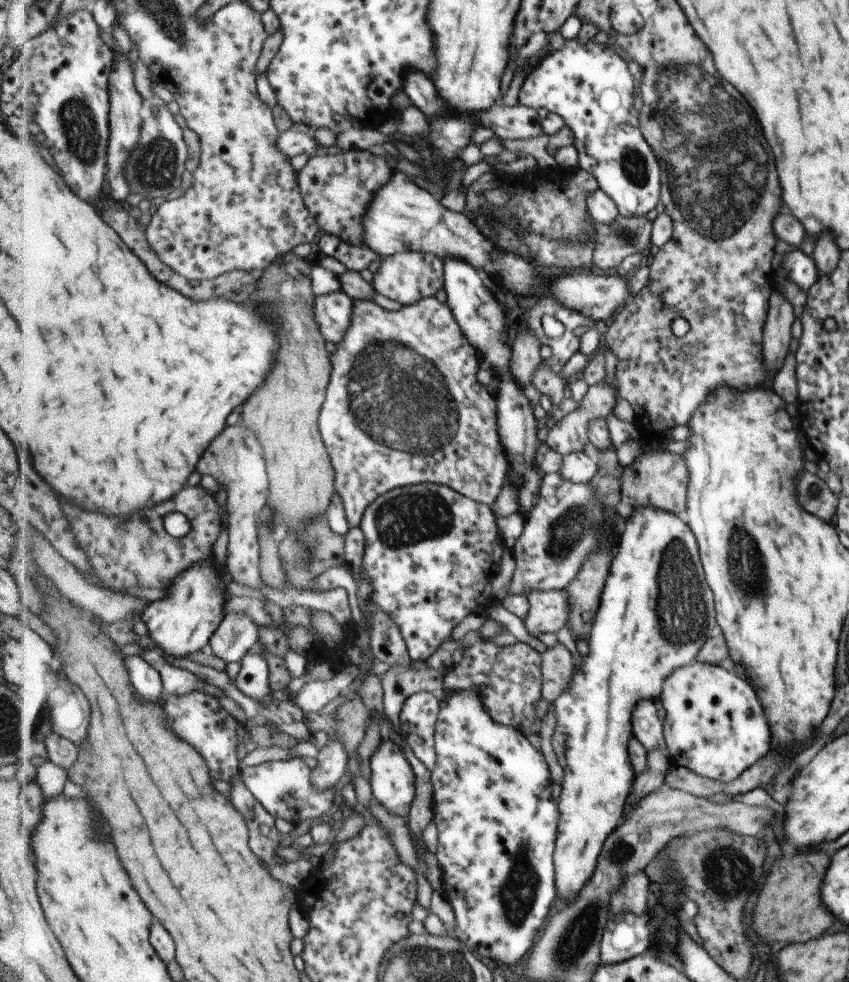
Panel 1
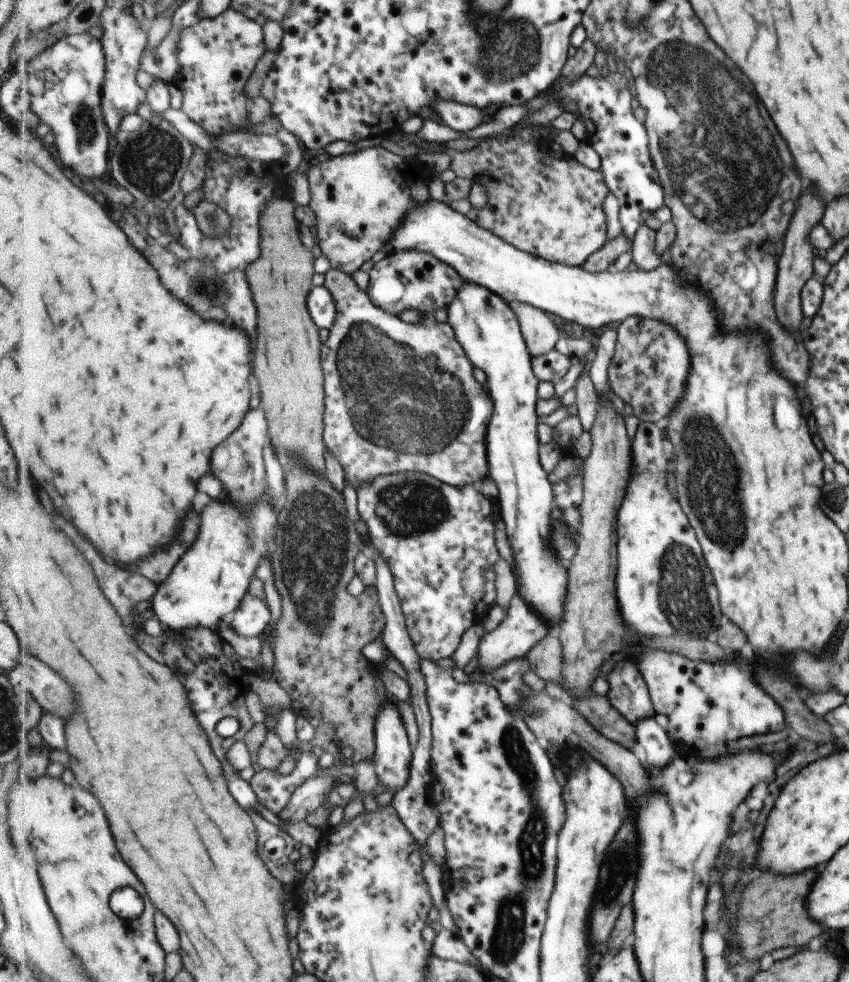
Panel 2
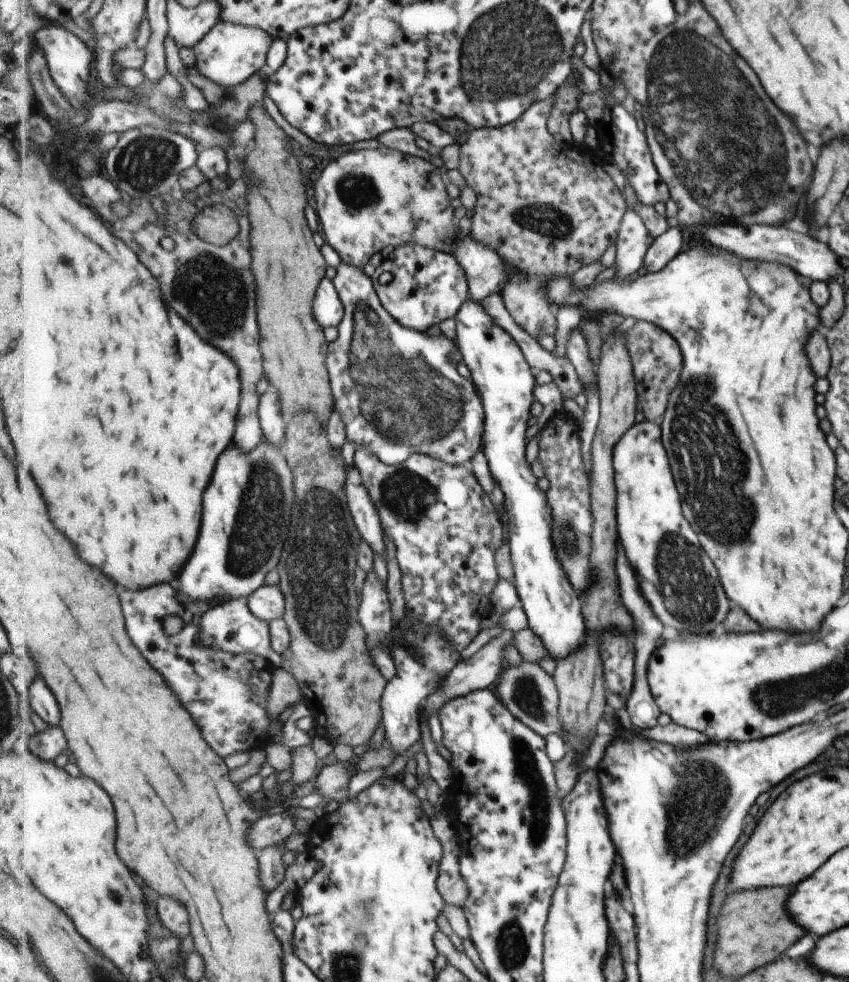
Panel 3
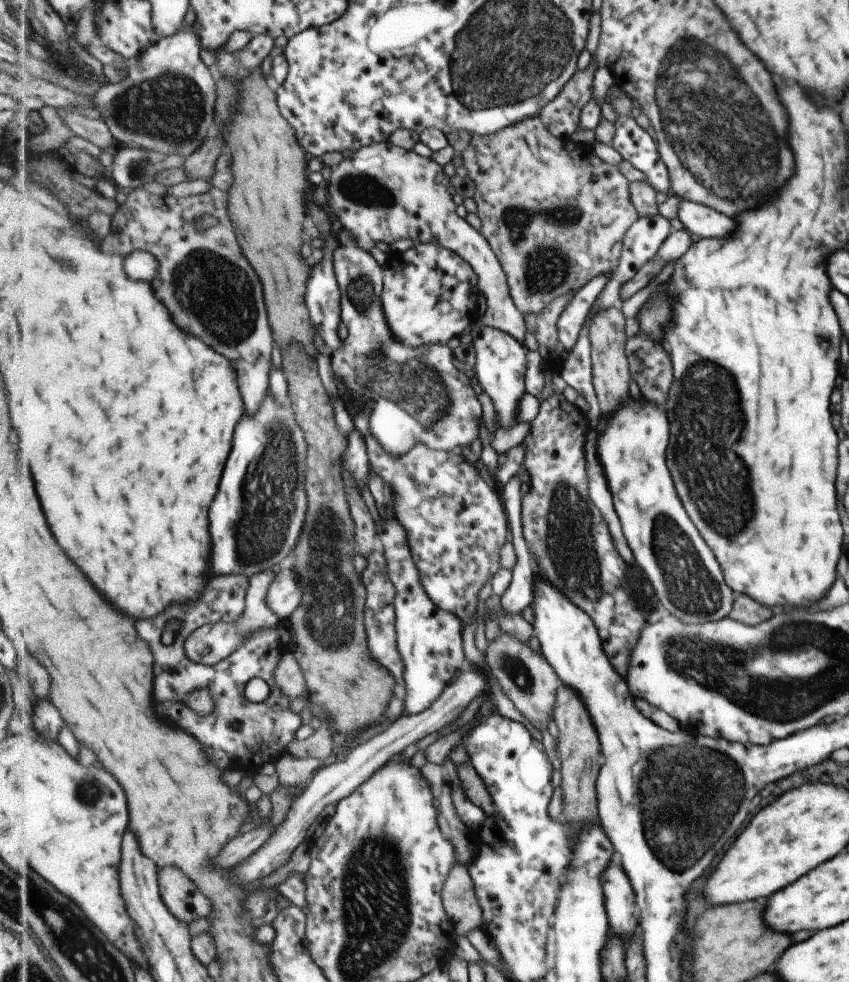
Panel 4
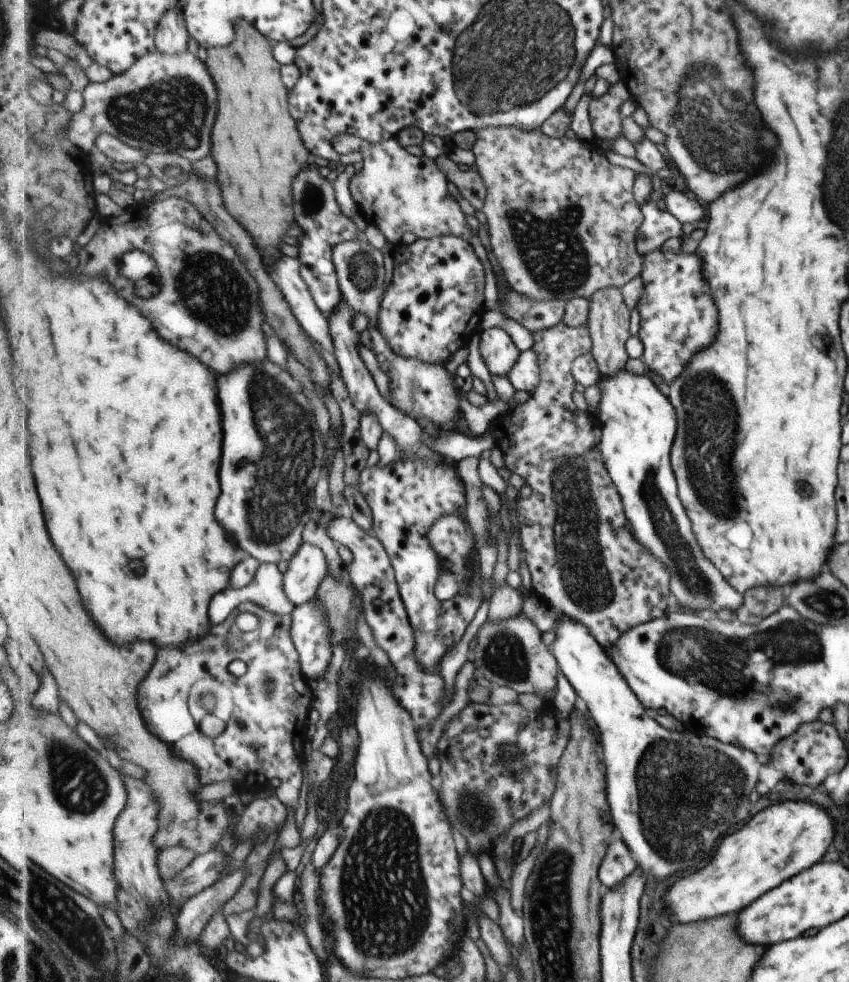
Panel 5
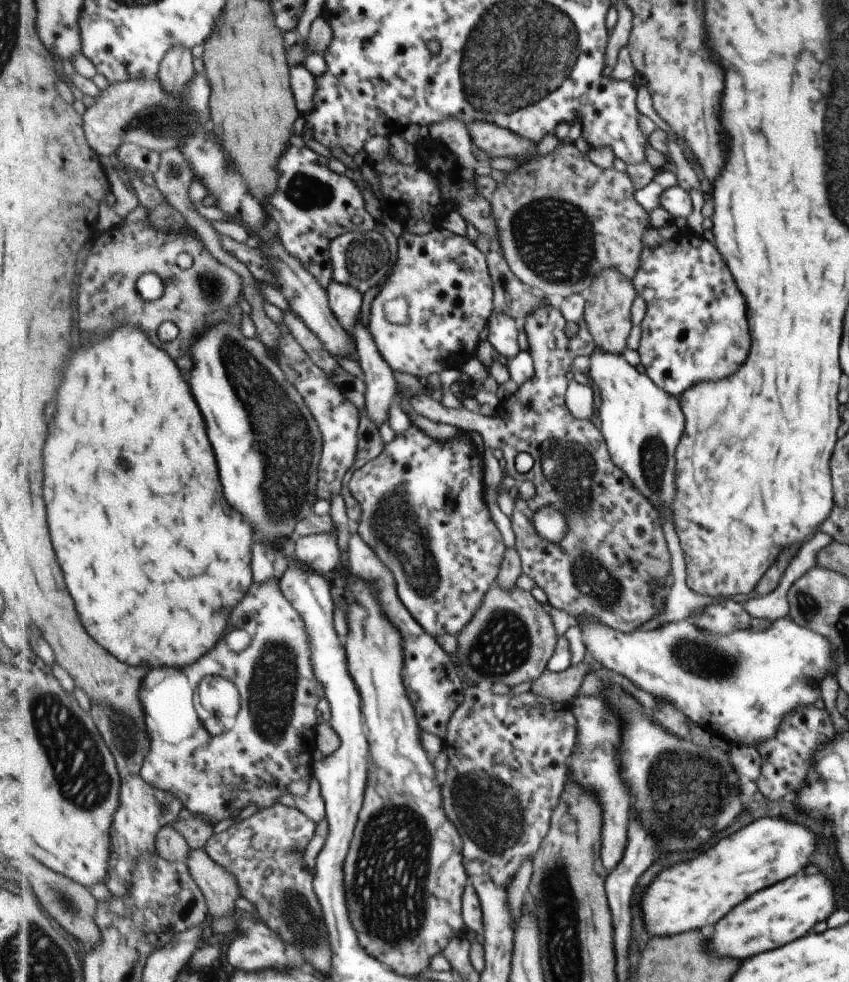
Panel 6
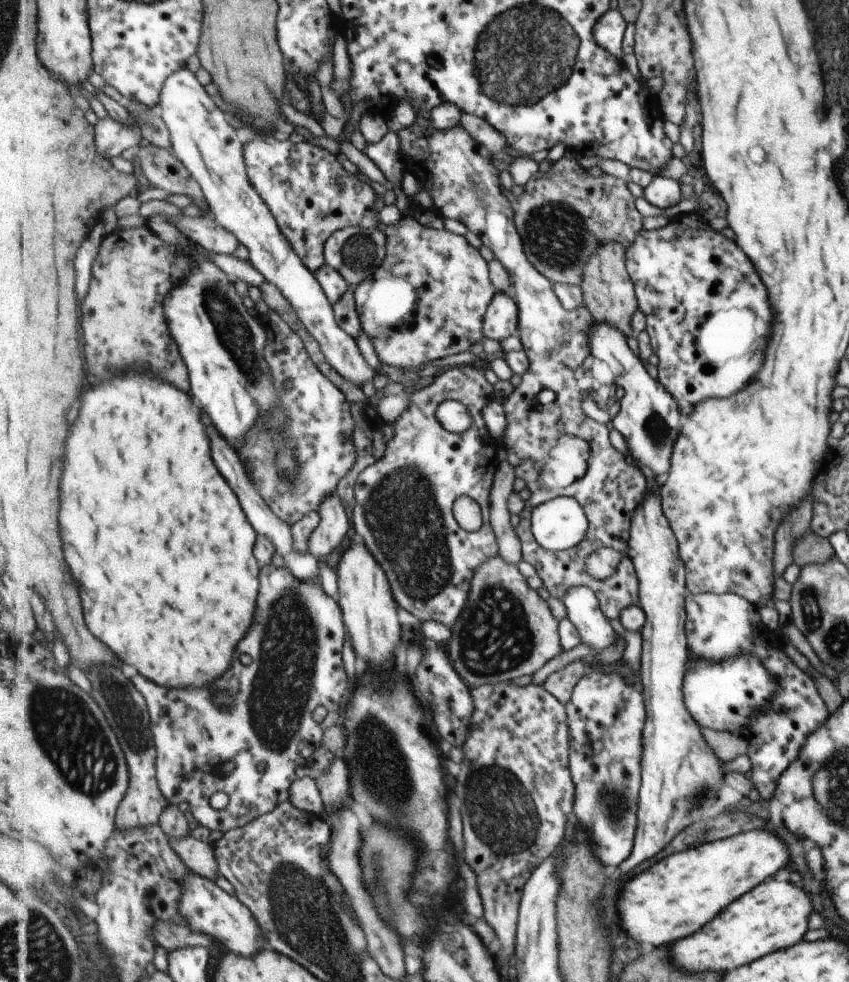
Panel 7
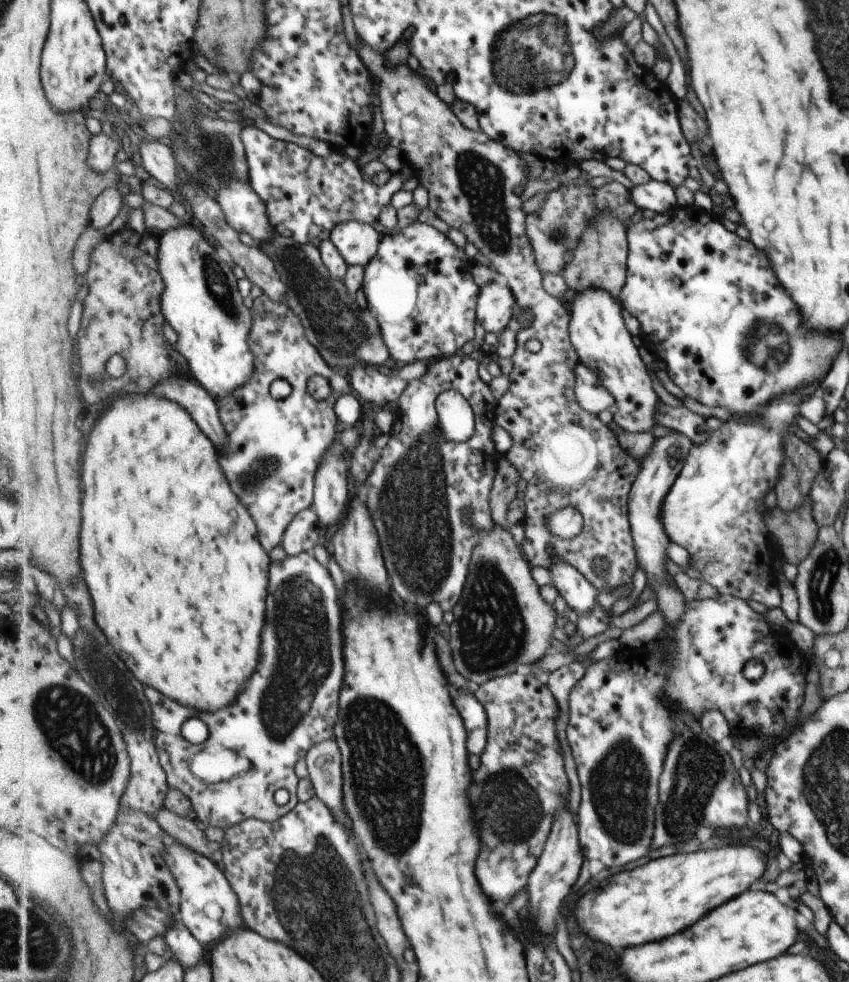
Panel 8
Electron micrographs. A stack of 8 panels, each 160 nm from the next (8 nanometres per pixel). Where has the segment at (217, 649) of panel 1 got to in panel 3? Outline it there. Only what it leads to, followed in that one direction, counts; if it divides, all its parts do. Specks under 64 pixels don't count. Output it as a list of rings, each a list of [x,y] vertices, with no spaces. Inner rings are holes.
[[[279,584],[263,585],[250,596],[249,606],[256,617],[272,621],[284,618],[286,598]]]

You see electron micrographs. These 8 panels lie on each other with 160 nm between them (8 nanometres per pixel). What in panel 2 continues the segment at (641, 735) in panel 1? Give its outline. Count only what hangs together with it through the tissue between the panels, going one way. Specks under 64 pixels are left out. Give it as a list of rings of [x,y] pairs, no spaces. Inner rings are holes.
[[[623,660],[609,672],[609,698],[615,708],[619,708],[625,718],[636,724],[645,718],[654,718],[657,710],[653,705],[650,689],[645,684],[637,664]]]

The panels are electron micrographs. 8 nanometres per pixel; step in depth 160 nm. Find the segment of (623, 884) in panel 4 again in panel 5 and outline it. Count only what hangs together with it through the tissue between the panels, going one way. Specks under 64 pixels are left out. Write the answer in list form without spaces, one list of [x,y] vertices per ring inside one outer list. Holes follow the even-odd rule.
[[[617,840],[615,844],[611,844],[611,848],[607,852],[607,860],[603,860],[603,868],[601,868],[603,884],[613,888],[613,886],[621,884],[627,876],[631,876],[635,868],[637,868],[637,864],[631,856],[631,850],[627,848],[627,844],[623,840]]]

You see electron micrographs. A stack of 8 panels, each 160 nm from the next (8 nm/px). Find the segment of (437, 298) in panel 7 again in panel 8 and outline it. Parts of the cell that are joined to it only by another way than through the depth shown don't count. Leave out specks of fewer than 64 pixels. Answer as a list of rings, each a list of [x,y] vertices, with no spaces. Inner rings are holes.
[[[418,221],[401,230],[384,232],[377,254],[364,269],[363,288],[367,314],[378,320],[392,358],[402,364],[413,360],[436,360],[459,353],[475,338],[478,298],[482,292],[473,275],[474,262],[466,249],[457,248],[445,234]]]

